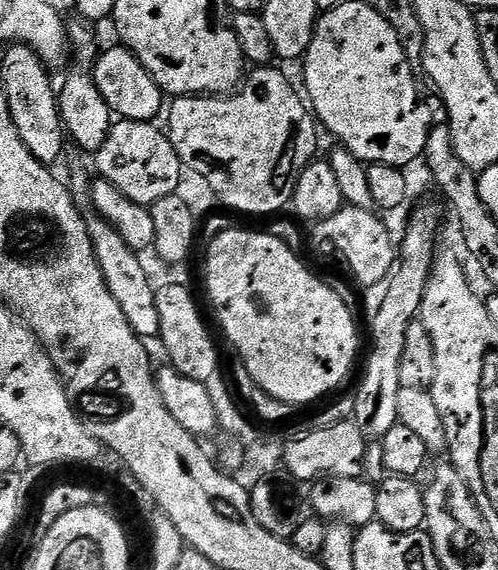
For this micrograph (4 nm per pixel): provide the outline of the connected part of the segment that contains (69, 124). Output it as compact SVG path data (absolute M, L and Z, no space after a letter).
M82 20L77 21L71 21L68 26L68 46L72 51L74 67L67 72L62 86L60 82L60 89L57 91L58 111L67 139L71 143L75 142L84 153L94 156L100 148L104 148L104 140L108 140L108 132L116 118L110 113L104 96L100 96L100 88L96 88L94 65L98 62L100 45L98 46L98 38L94 35L95 27Z

